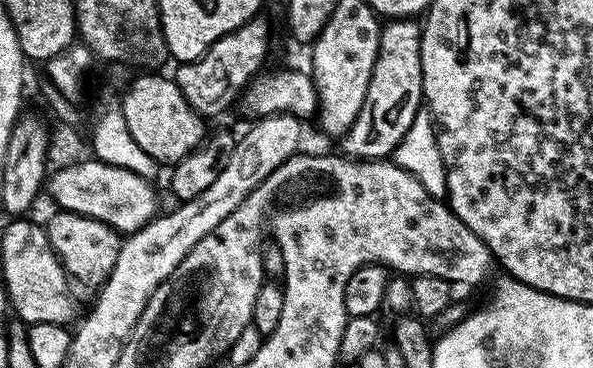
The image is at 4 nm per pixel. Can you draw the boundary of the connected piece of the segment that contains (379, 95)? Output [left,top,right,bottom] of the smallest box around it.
[340,18,423,160]

